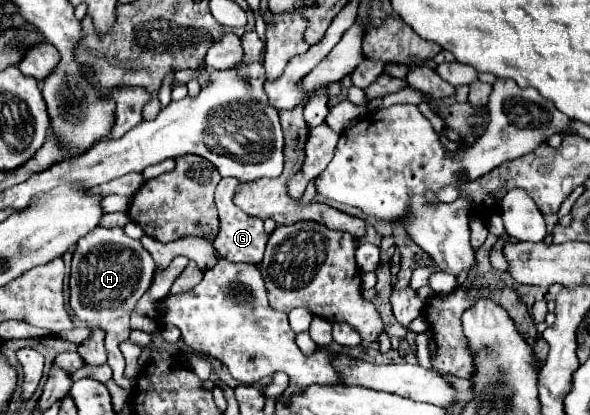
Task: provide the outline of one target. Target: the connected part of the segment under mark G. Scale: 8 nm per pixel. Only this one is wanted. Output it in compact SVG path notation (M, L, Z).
M221 179L221 183L217 185L215 191L215 205L219 211L219 219L221 219L221 231L217 235L217 239L213 241L215 251L219 253L221 259L227 261L243 261L243 263L259 263L263 259L263 251L267 245L267 233L263 231L263 221L257 217L249 217L247 213L243 213L235 203L233 203L233 195L235 189L241 183L237 179Z

